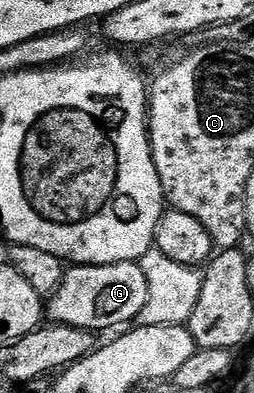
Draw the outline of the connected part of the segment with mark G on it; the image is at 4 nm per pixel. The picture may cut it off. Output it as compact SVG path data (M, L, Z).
M140 262L73 265L62 274L56 291L48 296L47 315L52 322L100 333L120 323L132 324L143 305L147 305L148 292Z

